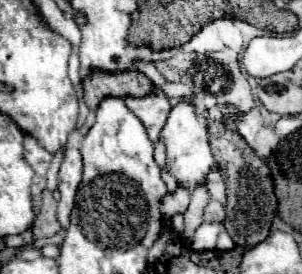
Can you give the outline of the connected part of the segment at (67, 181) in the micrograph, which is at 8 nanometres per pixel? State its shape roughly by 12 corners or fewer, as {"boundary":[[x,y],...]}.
{"boundary":[[78,148],[66,150],[58,172],[58,220],[68,228],[82,180]]}

